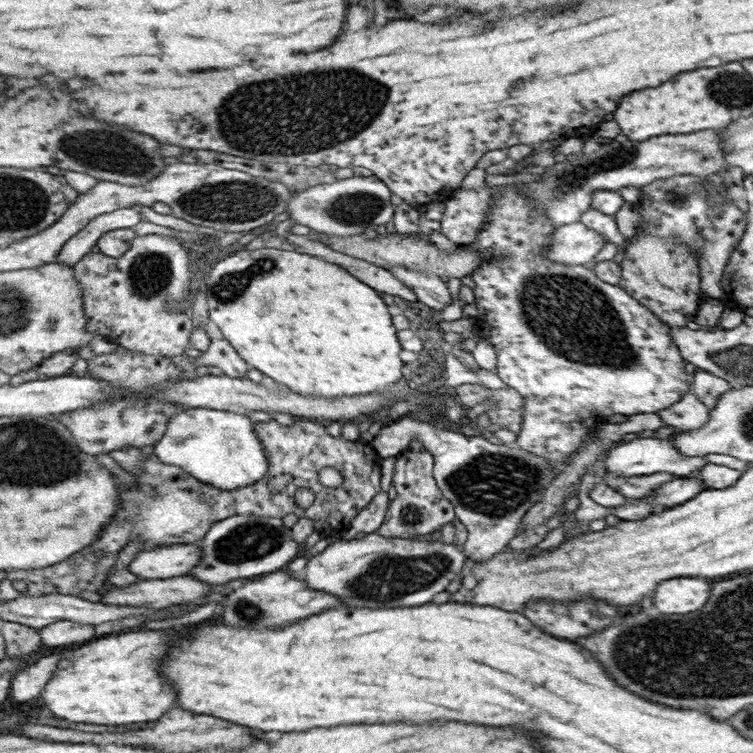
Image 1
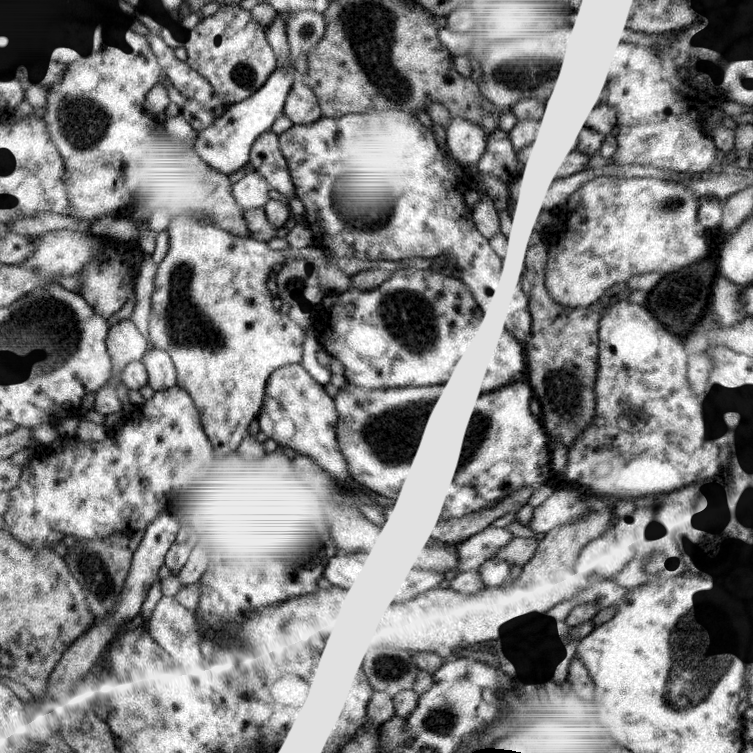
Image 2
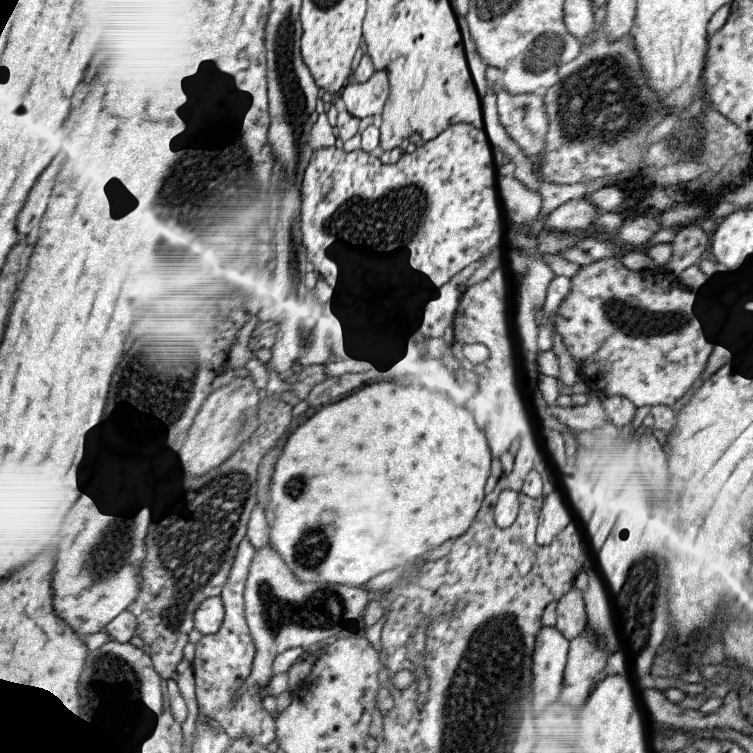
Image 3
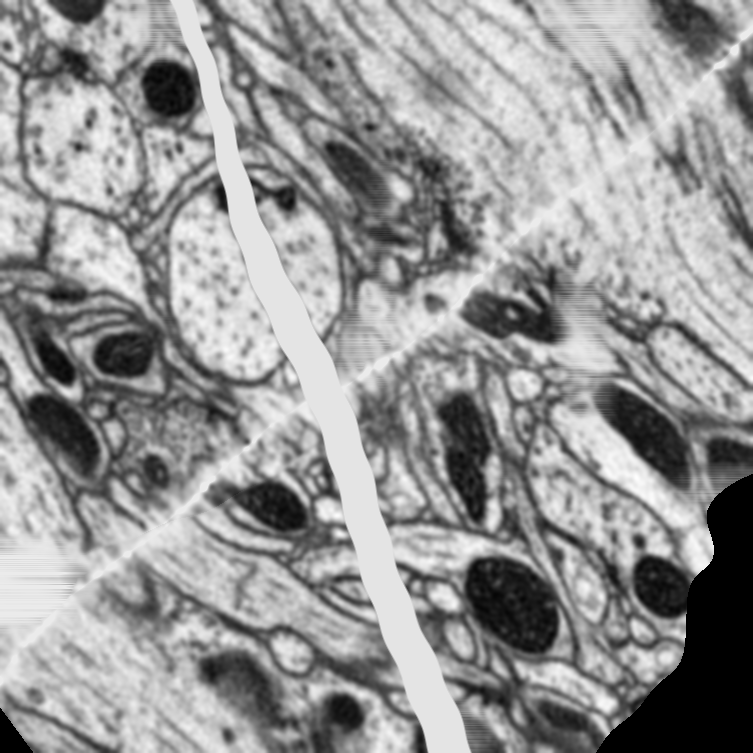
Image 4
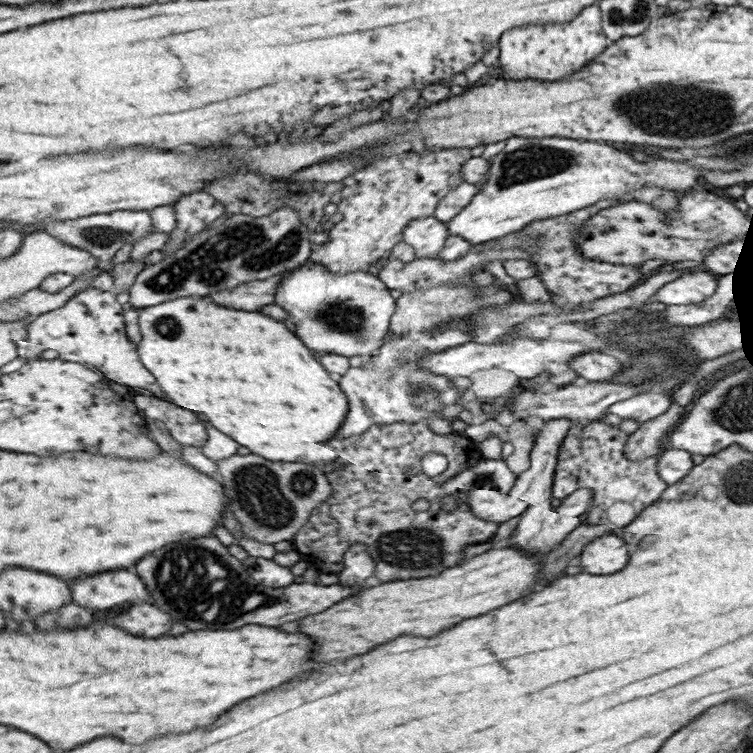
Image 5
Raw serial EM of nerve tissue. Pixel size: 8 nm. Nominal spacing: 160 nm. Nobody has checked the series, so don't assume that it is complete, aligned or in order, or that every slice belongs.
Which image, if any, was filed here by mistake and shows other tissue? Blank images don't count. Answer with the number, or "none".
2

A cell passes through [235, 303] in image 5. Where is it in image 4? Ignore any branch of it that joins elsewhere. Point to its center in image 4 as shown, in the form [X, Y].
[485, 307]

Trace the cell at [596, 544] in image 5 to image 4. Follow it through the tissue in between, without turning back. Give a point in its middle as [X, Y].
[294, 656]

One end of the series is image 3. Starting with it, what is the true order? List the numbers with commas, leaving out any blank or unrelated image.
3, 1, 4, 5

